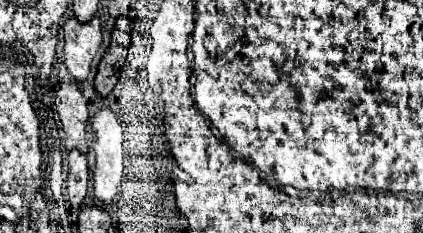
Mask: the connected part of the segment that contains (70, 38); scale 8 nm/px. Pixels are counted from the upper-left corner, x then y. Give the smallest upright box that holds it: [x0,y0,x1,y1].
[64,18,102,82]

